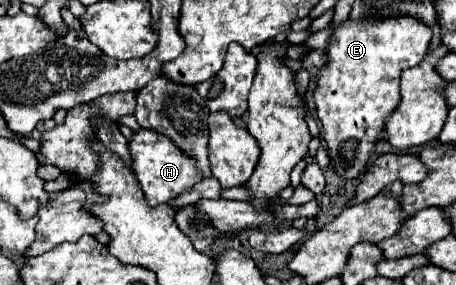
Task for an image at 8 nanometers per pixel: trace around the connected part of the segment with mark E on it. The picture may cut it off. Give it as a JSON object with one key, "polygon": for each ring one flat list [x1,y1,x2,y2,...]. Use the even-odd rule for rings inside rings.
{"polygon":[[388,17,380,21,366,19,346,19,338,27,334,27,328,41,328,63,320,69,314,103,316,115,324,127,324,141,328,145,328,155,336,173,352,181,366,167,370,153,378,135,384,131,384,119,398,107,400,103,400,73,408,67,416,67,424,55,428,53,428,43,432,39,432,27,414,17]]}

